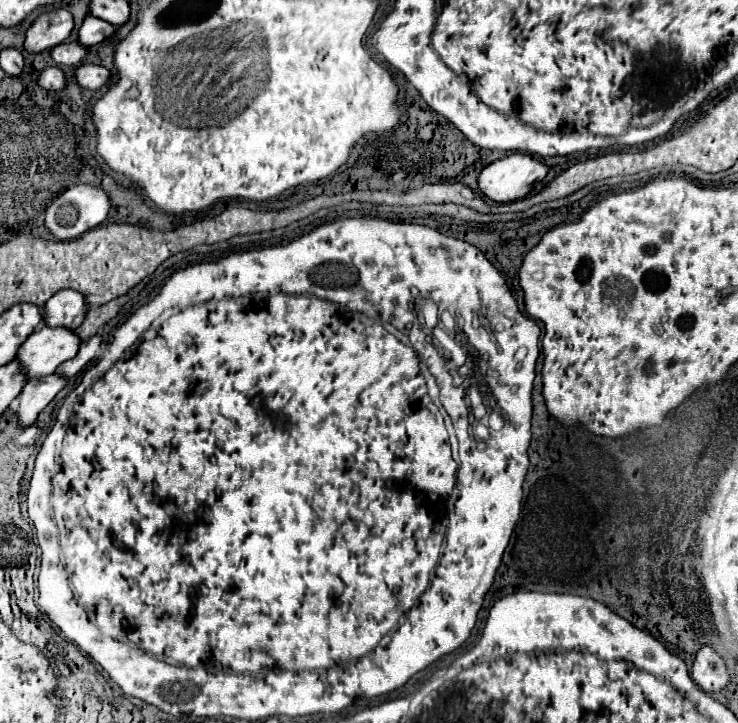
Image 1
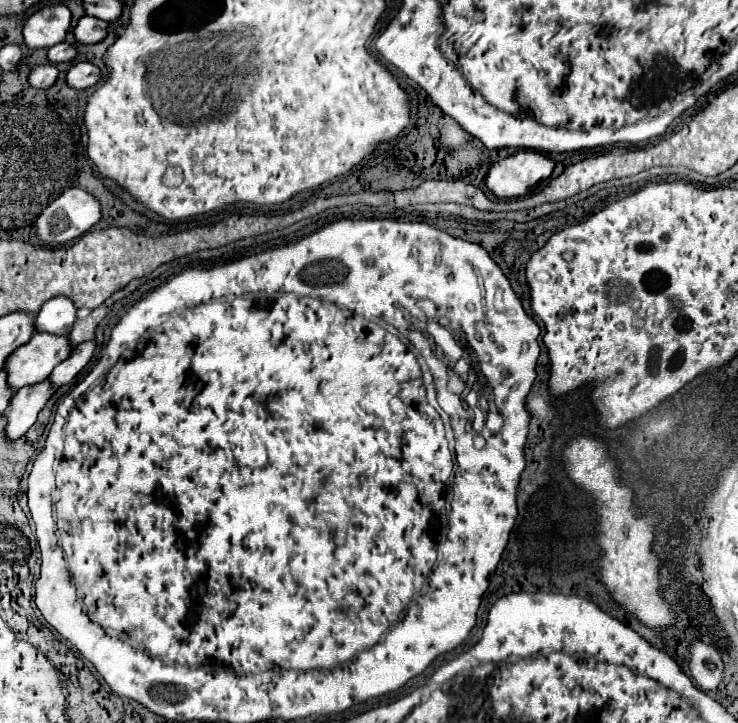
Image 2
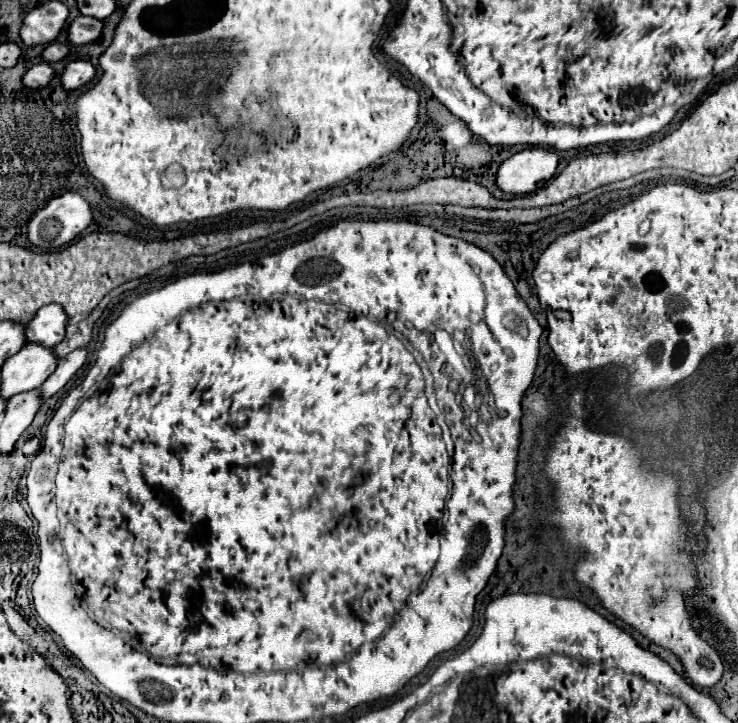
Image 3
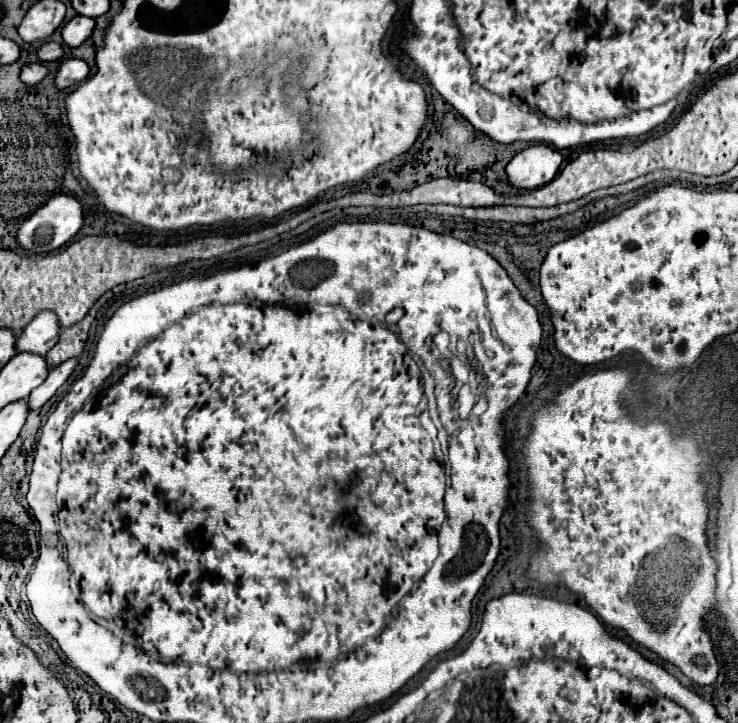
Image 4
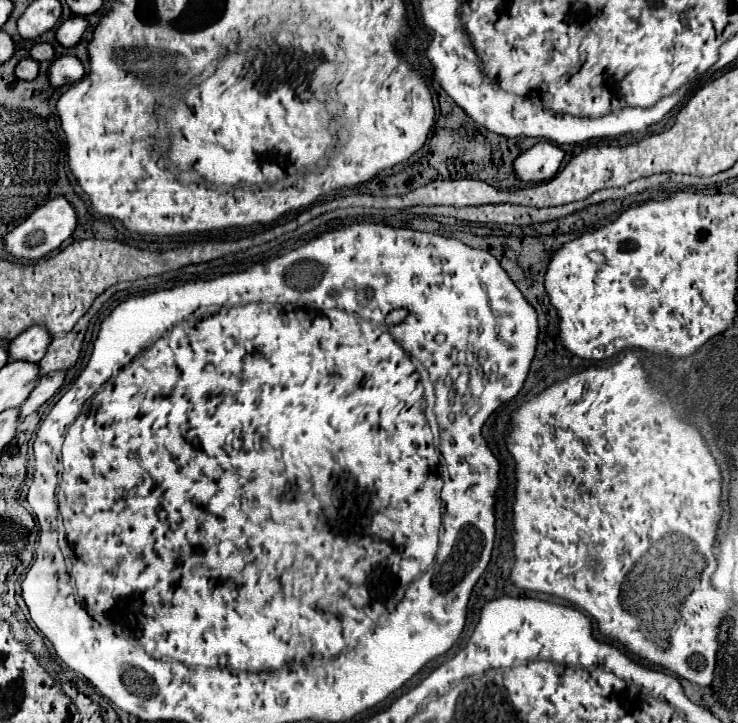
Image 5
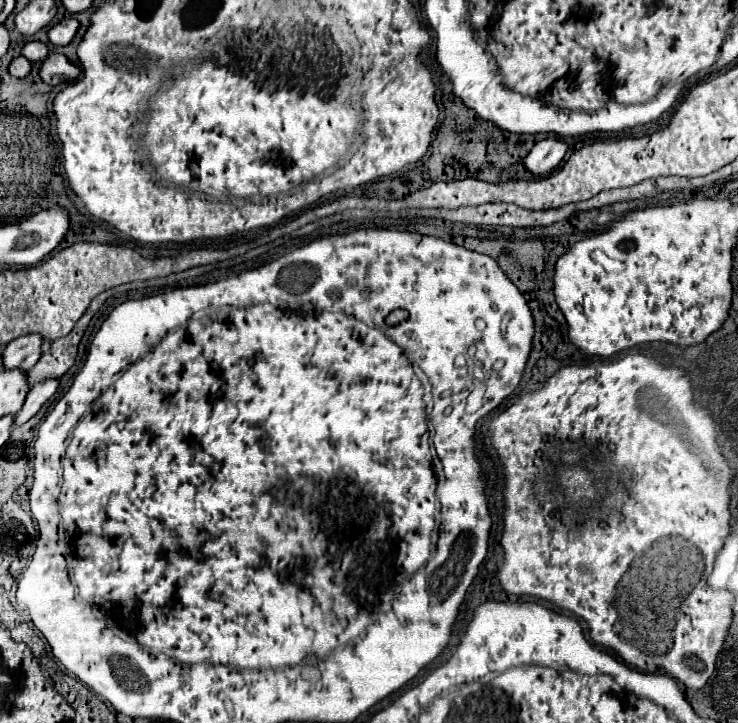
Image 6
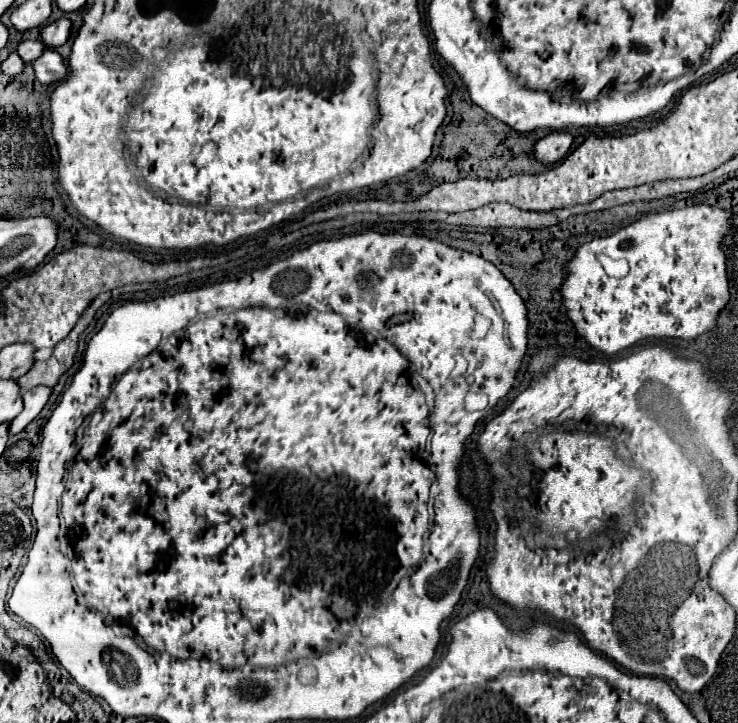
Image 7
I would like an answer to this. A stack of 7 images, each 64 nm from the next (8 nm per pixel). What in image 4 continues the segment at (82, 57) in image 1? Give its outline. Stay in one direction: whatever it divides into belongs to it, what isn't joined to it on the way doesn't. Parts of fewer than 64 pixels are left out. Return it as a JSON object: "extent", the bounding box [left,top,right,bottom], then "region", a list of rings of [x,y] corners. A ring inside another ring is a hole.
{"extent":[38,42,64,62],"region":[[[46,42],[38,48],[38,58],[42,62],[52,62],[52,60],[60,60],[64,56],[64,48],[60,44],[54,42]]]}

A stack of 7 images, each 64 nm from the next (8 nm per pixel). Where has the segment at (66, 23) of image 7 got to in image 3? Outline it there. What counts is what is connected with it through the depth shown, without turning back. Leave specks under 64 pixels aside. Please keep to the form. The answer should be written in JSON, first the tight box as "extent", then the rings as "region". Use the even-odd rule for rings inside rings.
{"extent":[68,16,104,44],"region":[[[78,16],[68,28],[68,40],[72,44],[90,44],[102,36],[104,22],[88,16]]]}

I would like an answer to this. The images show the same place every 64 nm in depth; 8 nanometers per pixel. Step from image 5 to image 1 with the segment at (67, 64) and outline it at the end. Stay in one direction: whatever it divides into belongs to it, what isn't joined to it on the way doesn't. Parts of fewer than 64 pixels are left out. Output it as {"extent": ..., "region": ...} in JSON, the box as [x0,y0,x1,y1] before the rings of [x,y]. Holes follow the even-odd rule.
{"extent":[76,64,112,90],"region":[[[82,64],[76,70],[76,80],[80,86],[90,88],[90,90],[100,90],[102,86],[108,84],[112,72],[104,66],[96,66],[96,64]]]}

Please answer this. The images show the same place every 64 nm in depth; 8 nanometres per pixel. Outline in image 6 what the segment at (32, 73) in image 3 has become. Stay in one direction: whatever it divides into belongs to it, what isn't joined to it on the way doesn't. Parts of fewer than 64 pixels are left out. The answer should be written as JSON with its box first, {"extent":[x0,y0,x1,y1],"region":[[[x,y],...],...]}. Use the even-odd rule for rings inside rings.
{"extent":[8,56,32,78],"region":[[[18,56],[18,58],[12,60],[8,72],[12,76],[16,76],[16,78],[26,78],[32,72],[32,62],[28,58],[24,58],[24,56]]]}

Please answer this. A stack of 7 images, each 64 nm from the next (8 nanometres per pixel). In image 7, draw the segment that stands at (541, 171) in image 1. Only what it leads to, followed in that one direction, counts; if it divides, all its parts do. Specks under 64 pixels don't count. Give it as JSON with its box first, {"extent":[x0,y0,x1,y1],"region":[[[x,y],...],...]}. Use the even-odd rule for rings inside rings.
{"extent":[534,132,572,164],"region":[[[552,132],[536,142],[534,160],[540,164],[554,164],[564,158],[570,144],[572,144],[572,136],[568,132]]]}

